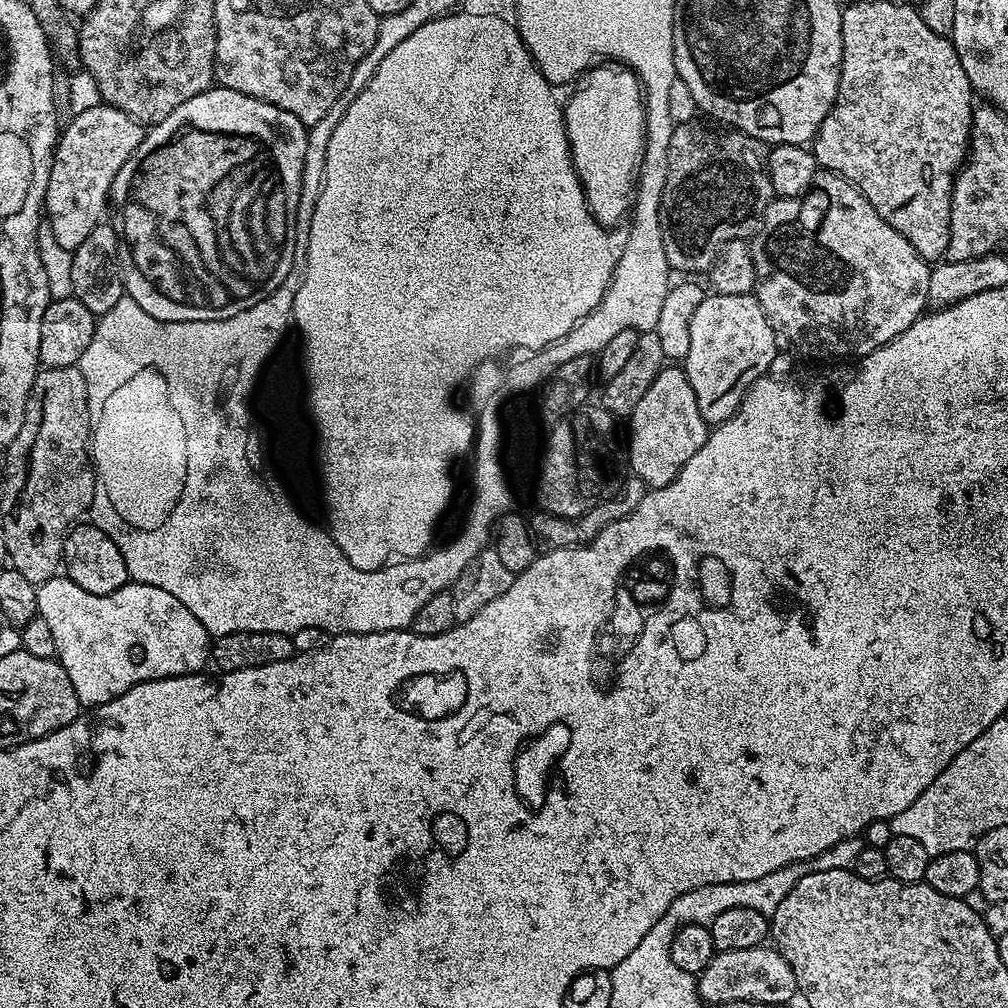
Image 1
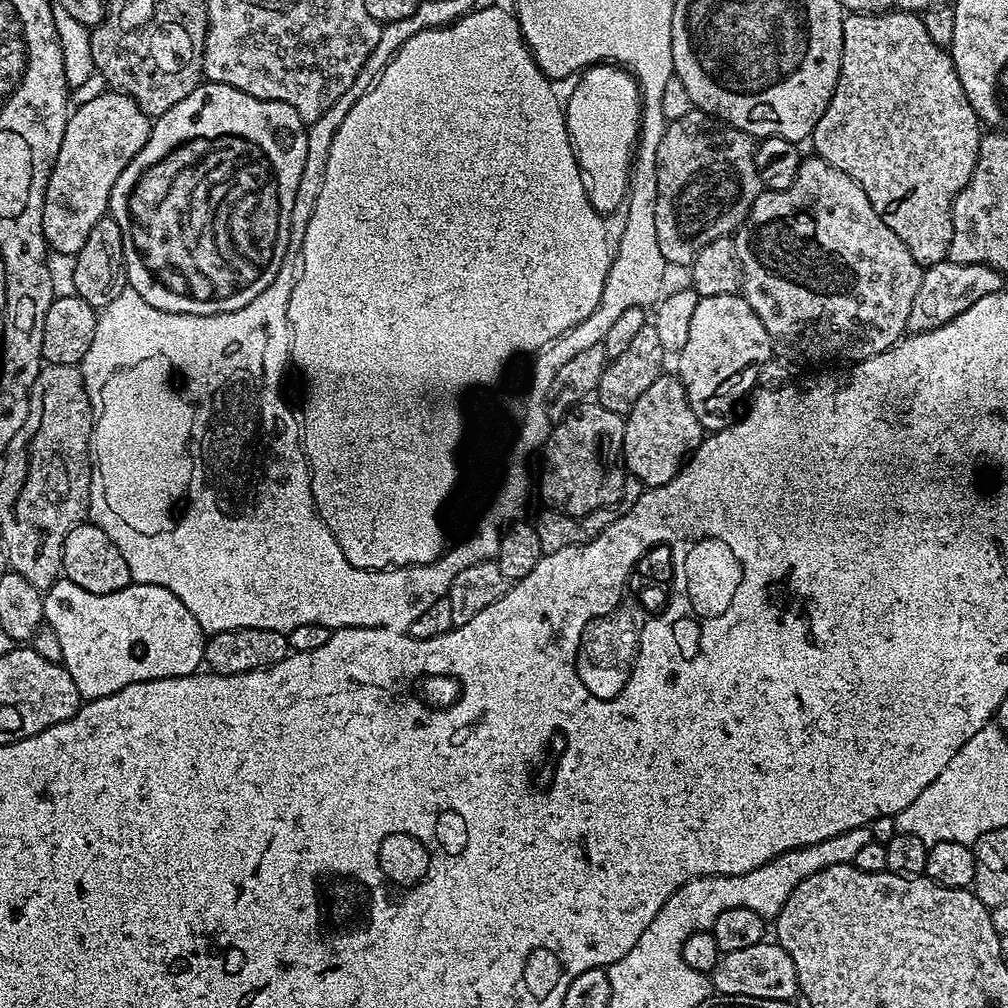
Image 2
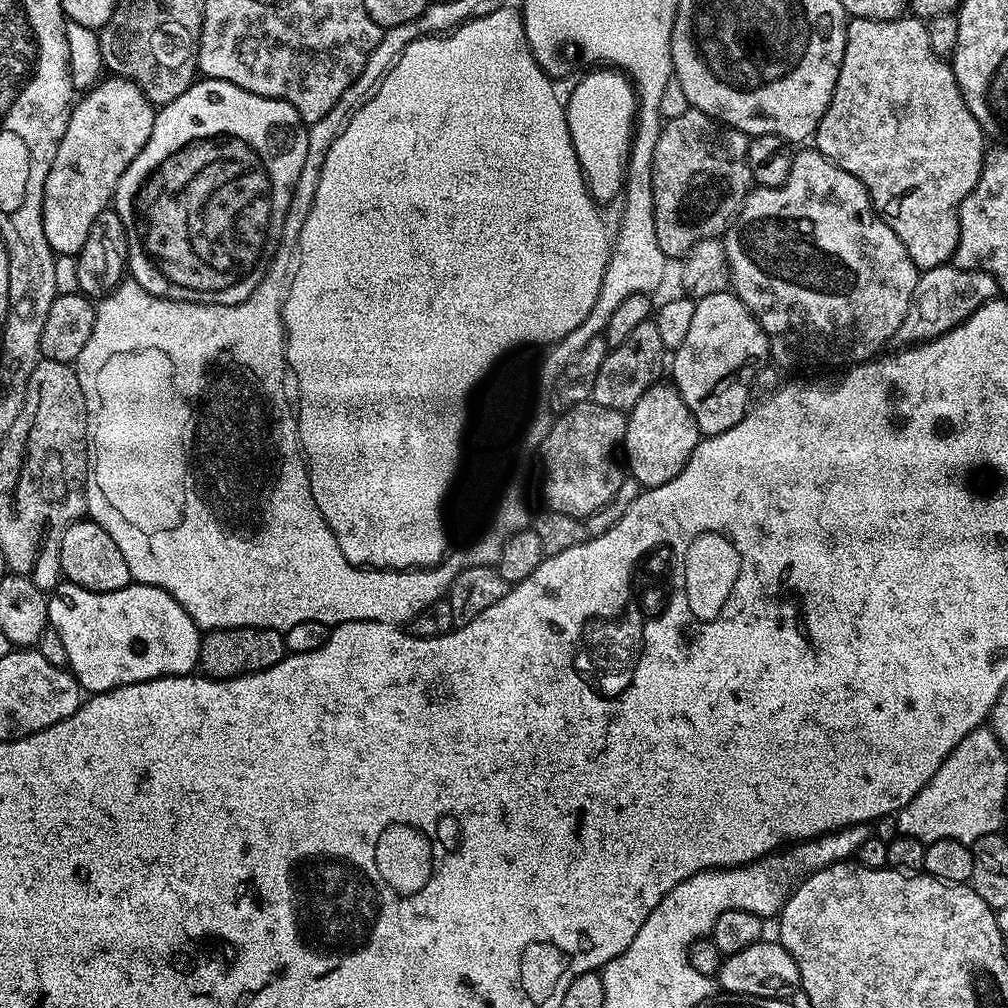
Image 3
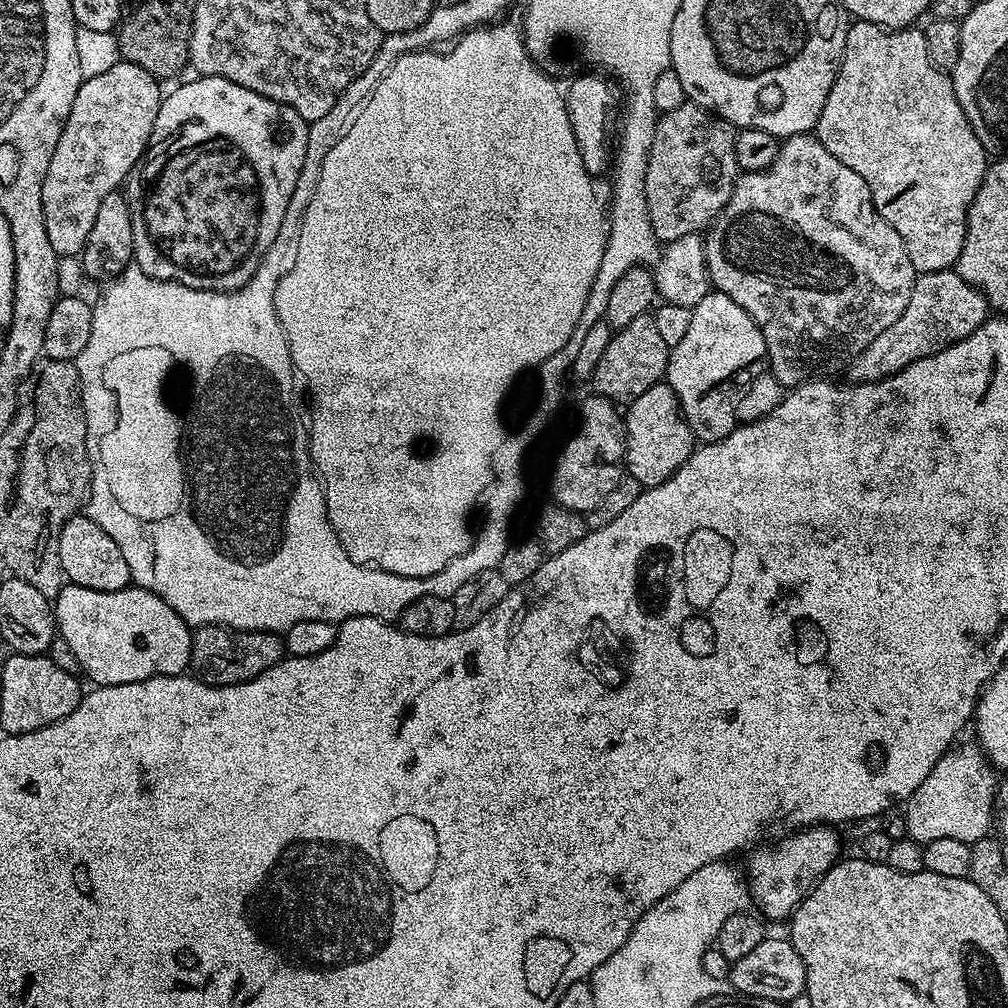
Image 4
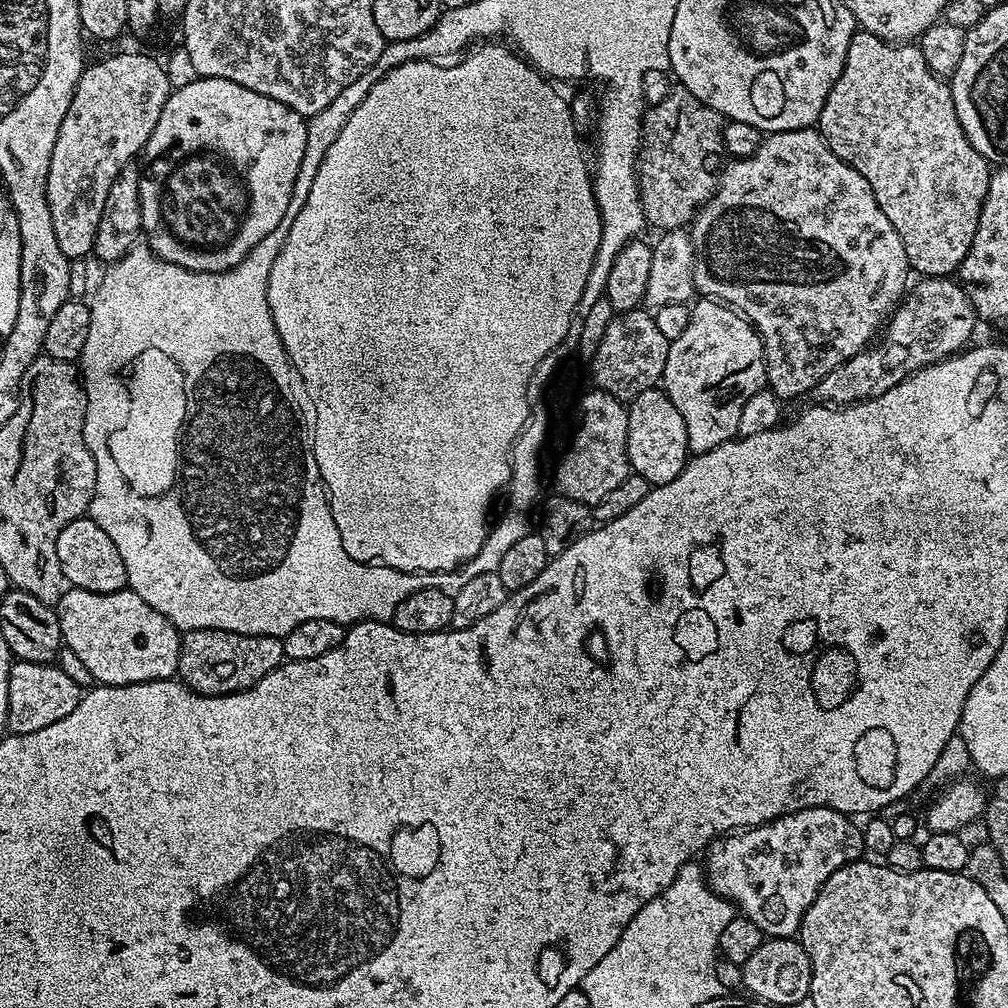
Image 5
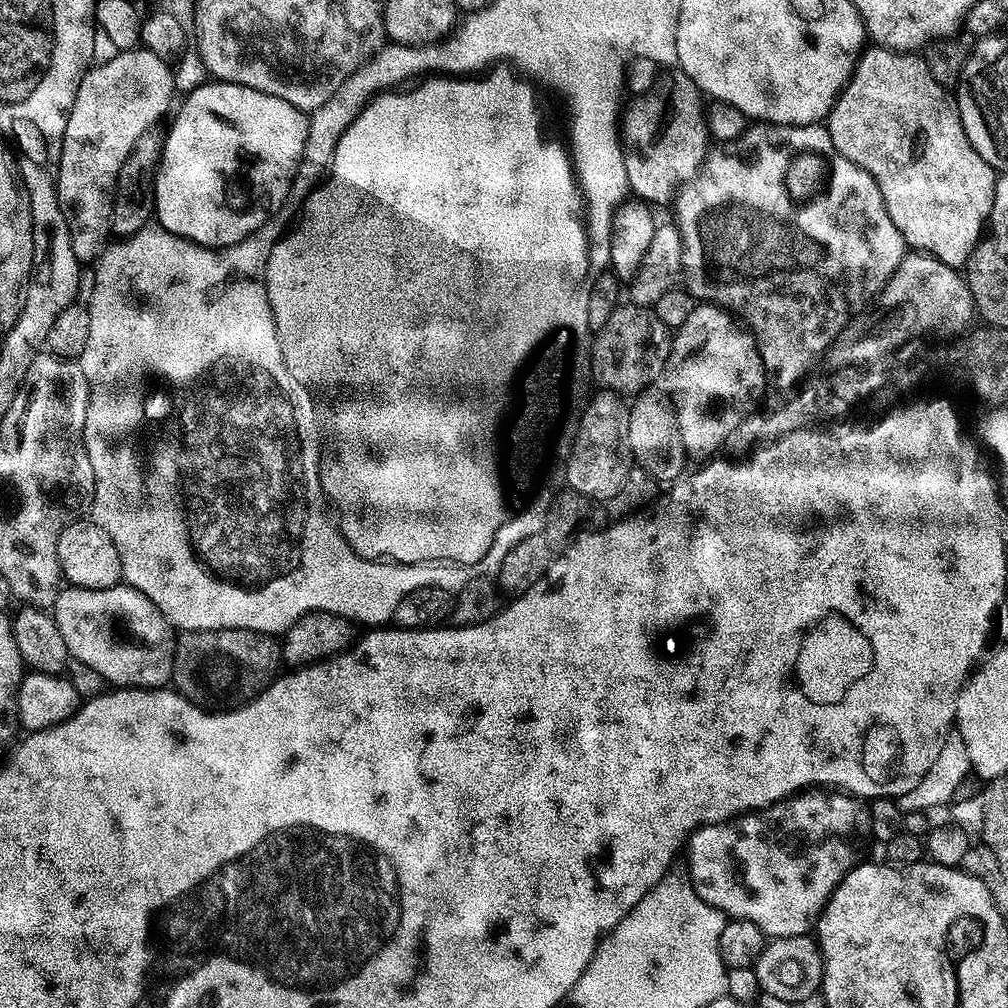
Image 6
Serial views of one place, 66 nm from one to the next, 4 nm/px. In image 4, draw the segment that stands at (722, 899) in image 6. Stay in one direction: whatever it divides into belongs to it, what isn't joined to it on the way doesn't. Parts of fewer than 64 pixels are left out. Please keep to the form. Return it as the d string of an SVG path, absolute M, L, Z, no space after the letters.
M817 824L781 835L775 842L761 843L751 853L752 865L746 868L746 876L750 881L751 903L761 917L769 921L787 921L791 917L808 891L841 859L840 836L836 832L839 831L835 827Z

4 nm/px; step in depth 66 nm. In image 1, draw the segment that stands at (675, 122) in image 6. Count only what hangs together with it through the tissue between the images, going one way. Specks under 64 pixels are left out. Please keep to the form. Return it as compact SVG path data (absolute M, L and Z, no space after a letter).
M700 118L676 124L660 203L662 246L666 246L669 269L684 272L680 274L707 273L729 242L755 233L773 199L768 148L763 140Z

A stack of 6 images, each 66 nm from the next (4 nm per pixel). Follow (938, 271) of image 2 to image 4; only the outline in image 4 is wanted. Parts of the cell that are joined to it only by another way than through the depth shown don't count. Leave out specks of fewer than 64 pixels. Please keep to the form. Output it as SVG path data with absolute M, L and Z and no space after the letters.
M955 270L917 275L914 290L910 290L910 302L906 302L906 310L902 310L902 318L898 318L894 326L886 326L886 330L882 330L882 334L878 334L878 338L874 338L874 342L870 342L870 346L866 346L866 350L862 350L852 362L866 364L866 356L882 356L884 364L901 364L905 368L974 334L989 316L986 297Z

